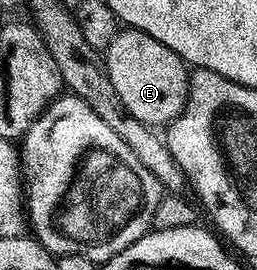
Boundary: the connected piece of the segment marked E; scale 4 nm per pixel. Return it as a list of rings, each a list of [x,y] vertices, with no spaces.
[[[122,28],[106,45],[104,57],[108,80],[112,80],[116,96],[120,96],[124,108],[132,117],[151,128],[162,128],[174,121],[190,91],[190,70],[187,62],[176,56],[172,48],[160,44],[160,40],[152,40],[152,36],[144,32]]]

